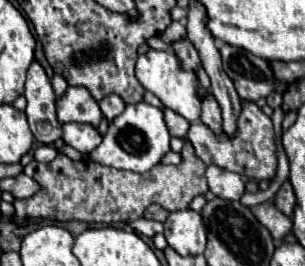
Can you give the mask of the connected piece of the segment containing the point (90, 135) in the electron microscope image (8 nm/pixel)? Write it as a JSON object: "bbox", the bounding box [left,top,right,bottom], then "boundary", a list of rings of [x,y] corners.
{"bbox":[62,122,102,154],"boundary":[[[68,122],[68,124],[62,126],[62,132],[64,132],[62,140],[82,154],[90,154],[102,142],[98,130],[94,130],[92,126],[82,126],[82,124],[76,124],[76,122]]]}

